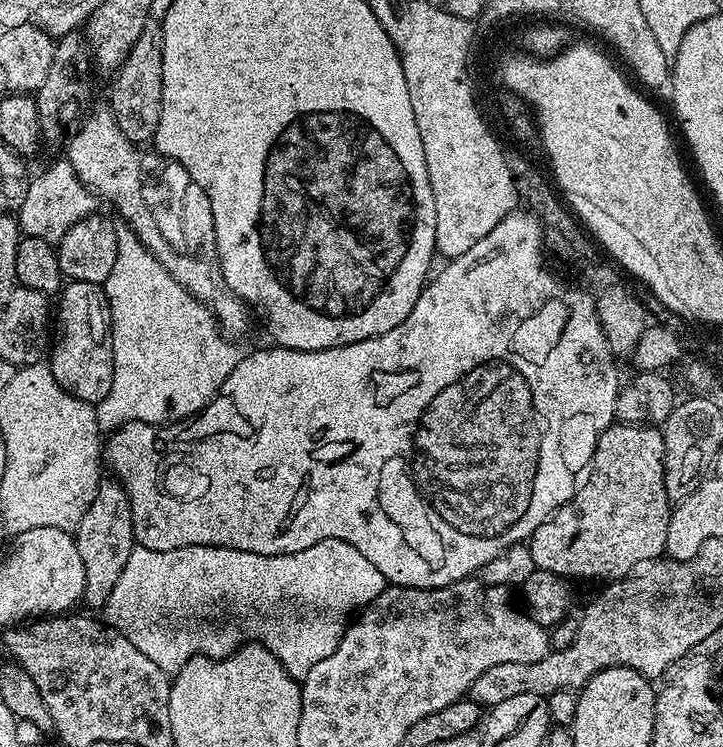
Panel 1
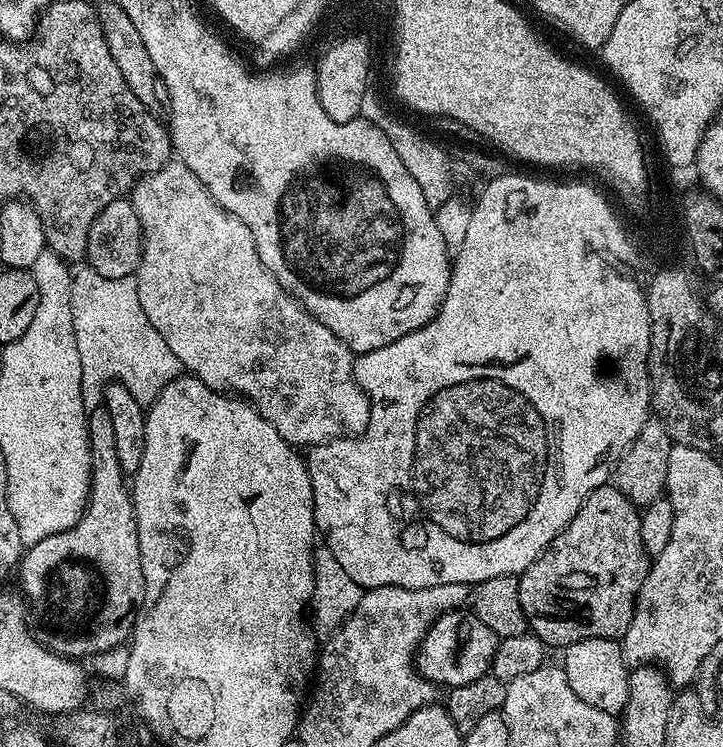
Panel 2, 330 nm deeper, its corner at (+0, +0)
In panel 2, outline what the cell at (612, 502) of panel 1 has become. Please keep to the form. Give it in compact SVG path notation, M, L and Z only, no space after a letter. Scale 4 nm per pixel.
M611 483L596 488L582 502L578 514L527 570L519 575L518 598L530 621L530 631L549 649L563 650L582 638L606 638L619 641L630 626L636 595L650 567L648 551L642 546L641 509Z

